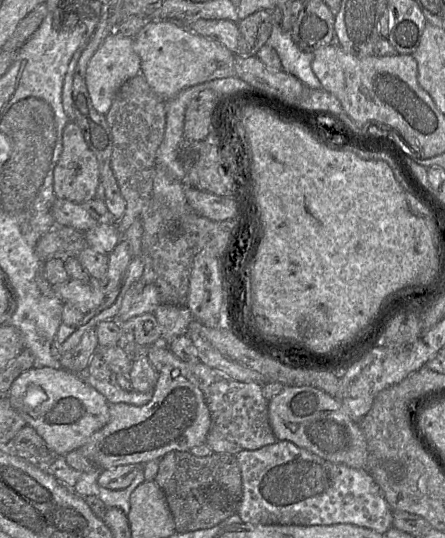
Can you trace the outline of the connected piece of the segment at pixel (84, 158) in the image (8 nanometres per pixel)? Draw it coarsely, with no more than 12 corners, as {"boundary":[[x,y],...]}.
{"boundary":[[75,122],[53,171],[56,198],[83,204],[101,183],[97,158]]}

